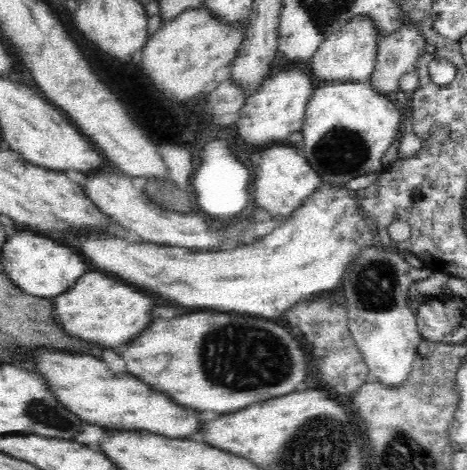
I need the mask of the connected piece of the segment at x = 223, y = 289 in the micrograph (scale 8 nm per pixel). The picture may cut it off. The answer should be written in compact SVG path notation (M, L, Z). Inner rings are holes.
M323 184L317 188L303 203L293 211L289 218L280 222L274 231L263 241L253 245L241 245L231 251L191 251L183 247L159 246L156 244L130 240L121 237L65 237L69 247L77 251L90 262L91 269L107 269L107 273L114 277L122 278L137 288L149 290L150 293L163 297L169 305L183 305L187 303L189 311L217 311L221 313L237 313L263 319L275 319L295 307L297 303L319 295L321 291L338 287L340 277L344 270L361 249L359 245L367 245L367 241L375 243L370 227L365 222L365 217L359 211L355 201L356 193L353 190L338 184Z

